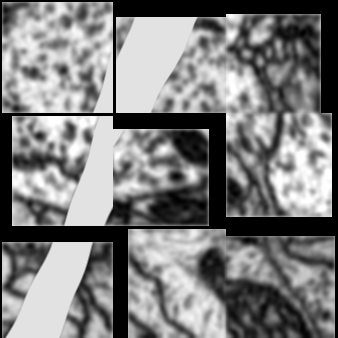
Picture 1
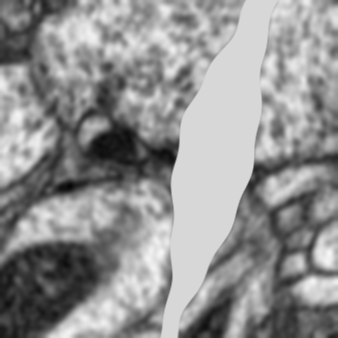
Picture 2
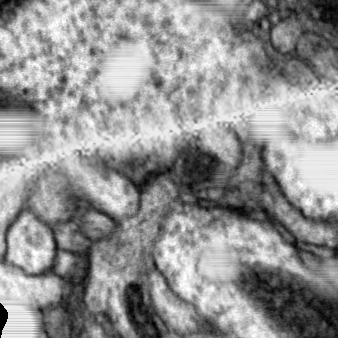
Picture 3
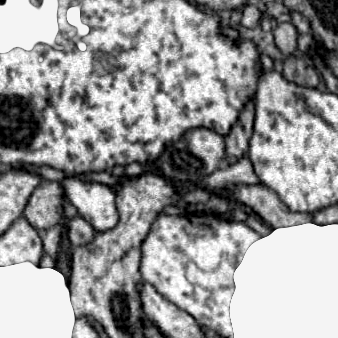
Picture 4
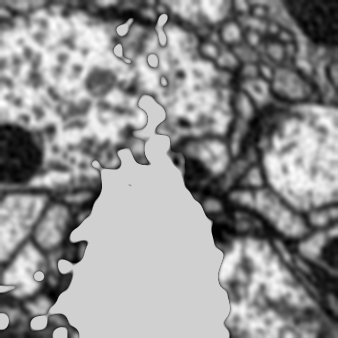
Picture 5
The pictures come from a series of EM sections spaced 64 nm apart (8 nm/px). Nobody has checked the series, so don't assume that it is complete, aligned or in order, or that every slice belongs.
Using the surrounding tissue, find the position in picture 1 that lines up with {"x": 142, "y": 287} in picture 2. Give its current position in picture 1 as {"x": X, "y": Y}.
{"x": 196, "y": 307}

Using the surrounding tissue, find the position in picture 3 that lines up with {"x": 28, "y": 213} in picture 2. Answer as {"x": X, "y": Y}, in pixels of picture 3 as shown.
{"x": 280, "y": 240}

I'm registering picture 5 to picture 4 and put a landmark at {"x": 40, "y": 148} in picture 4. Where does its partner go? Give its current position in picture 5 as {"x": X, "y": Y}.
{"x": 39, "y": 176}

